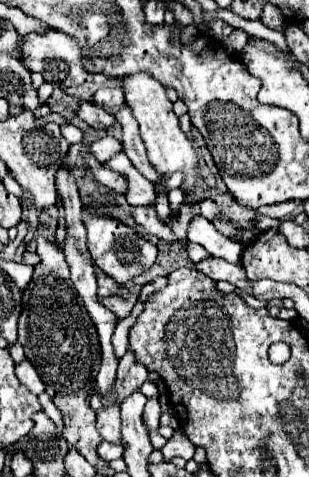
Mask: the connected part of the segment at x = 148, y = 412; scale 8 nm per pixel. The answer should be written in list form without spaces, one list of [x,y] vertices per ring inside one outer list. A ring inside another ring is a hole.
[[[151,397],[145,405],[145,411],[143,411],[143,423],[147,427],[147,431],[155,431],[159,429],[159,417],[161,417],[161,407],[159,407],[159,399],[157,397]]]

